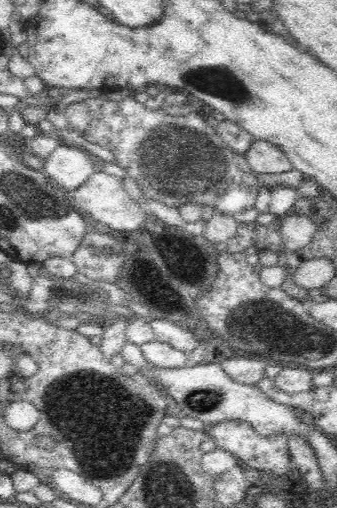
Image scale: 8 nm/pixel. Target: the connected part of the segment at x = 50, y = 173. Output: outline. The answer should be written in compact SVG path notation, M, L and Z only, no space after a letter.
M61 143L45 160L44 168L44 174L55 183L56 188L66 193L81 187L97 169L83 149Z

